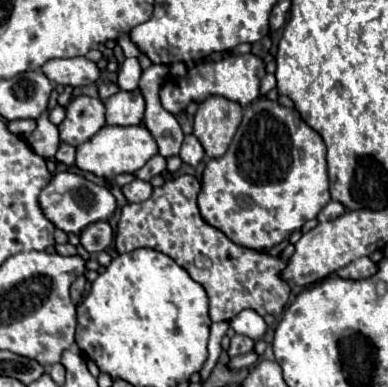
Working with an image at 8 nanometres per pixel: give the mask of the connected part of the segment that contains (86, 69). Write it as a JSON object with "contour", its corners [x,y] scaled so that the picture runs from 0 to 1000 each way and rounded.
{"contour":[[[222,147],[134,152],[108,173],[108,189],[139,214],[180,220],[180,225],[232,220],[258,199],[253,168]]]}

